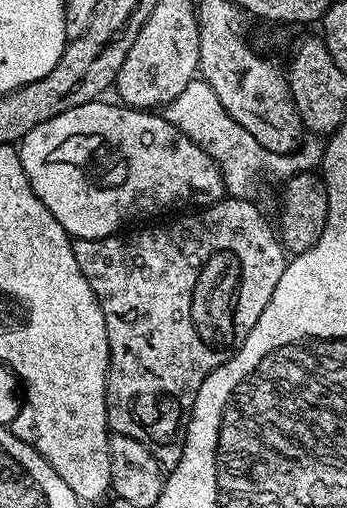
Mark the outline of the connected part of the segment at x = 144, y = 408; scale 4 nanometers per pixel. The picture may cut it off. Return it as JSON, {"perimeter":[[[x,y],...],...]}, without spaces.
{"perimeter":[[[225,197],[211,207],[197,210],[195,213],[184,213],[181,219],[172,219],[169,223],[160,223],[157,227],[144,225],[141,231],[128,229],[123,233],[107,235],[104,239],[72,239],[74,258],[78,260],[78,269],[90,281],[90,289],[98,297],[102,305],[102,313],[106,317],[106,333],[108,334],[108,388],[106,389],[106,409],[108,410],[108,426],[117,435],[134,437],[134,441],[142,441],[146,449],[165,469],[171,469],[178,465],[182,457],[182,449],[186,441],[188,432],[188,419],[192,416],[194,401],[198,397],[198,389],[202,389],[202,381],[210,377],[218,365],[230,361],[234,353],[246,341],[250,329],[254,329],[254,324],[258,317],[262,317],[262,309],[270,305],[270,297],[274,297],[274,288],[278,286],[278,281],[282,278],[284,264],[286,262],[286,252],[284,244],[280,242],[277,232],[268,224],[268,219],[256,208],[257,204],[250,199],[233,199]]]}

